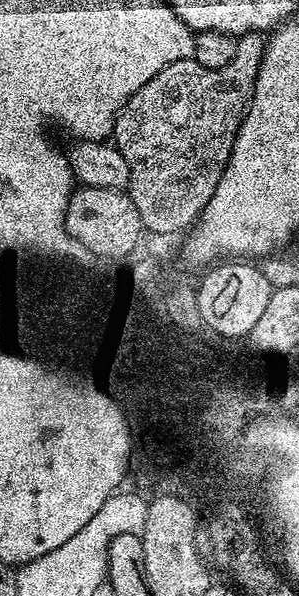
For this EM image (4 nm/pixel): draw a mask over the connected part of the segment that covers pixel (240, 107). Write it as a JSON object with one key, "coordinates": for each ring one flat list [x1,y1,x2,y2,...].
{"coordinates":[[254,30,238,38,238,47,232,60,219,70,204,68,204,64,195,58,176,60,156,72,156,76,152,76,152,80,148,80,140,92,132,95,126,107,118,113,118,119,114,121,112,142,124,160,128,160,128,193,136,204,136,212,140,212,142,228,169,236,181,235,202,215,202,210,208,200,212,200,216,184,220,184,220,176,228,164,228,156,232,152,242,117,254,95,258,64,265,50,266,38]]}

